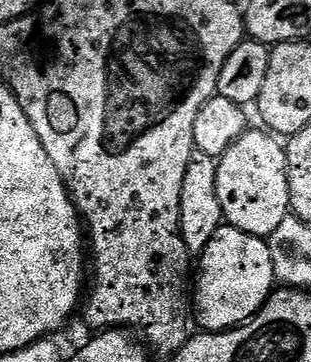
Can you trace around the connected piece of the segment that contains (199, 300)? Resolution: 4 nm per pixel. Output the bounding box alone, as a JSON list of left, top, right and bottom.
[192,226,277,333]

